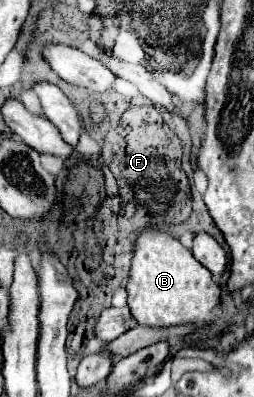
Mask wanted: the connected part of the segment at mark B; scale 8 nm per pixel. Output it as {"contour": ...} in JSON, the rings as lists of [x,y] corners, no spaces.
{"contour":[[[145,227],[137,235],[125,291],[127,291],[129,311],[139,325],[169,327],[179,323],[205,325],[213,321],[213,309],[219,305],[221,289],[213,281],[211,273],[215,277],[221,277],[221,273],[225,271],[227,257],[223,247],[207,233],[197,233],[193,237],[191,251],[183,247],[173,235],[159,231],[155,227]]]}

